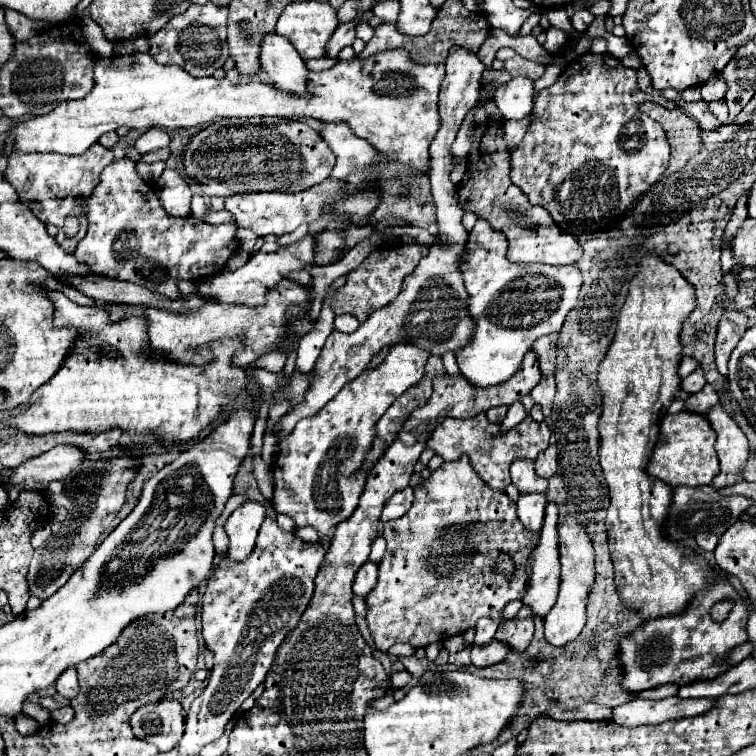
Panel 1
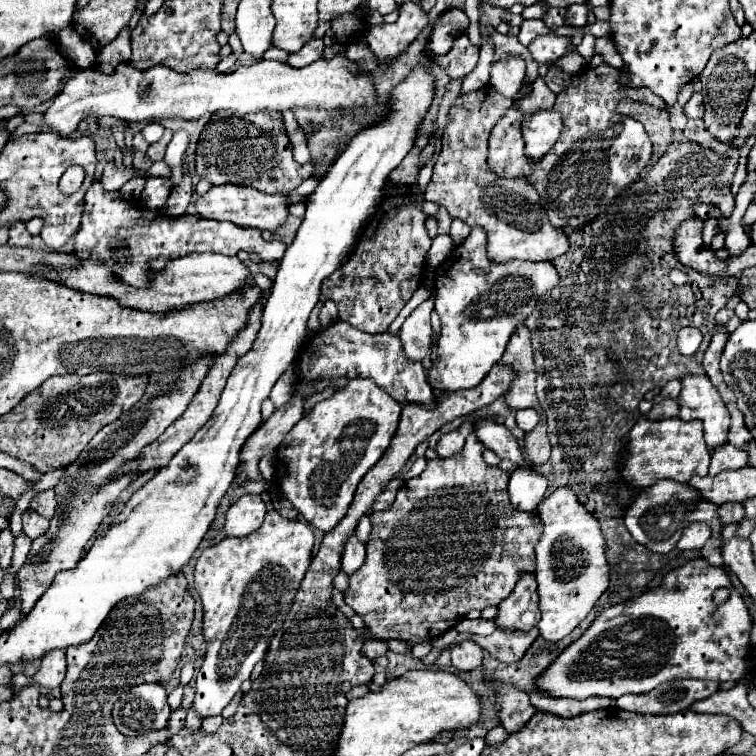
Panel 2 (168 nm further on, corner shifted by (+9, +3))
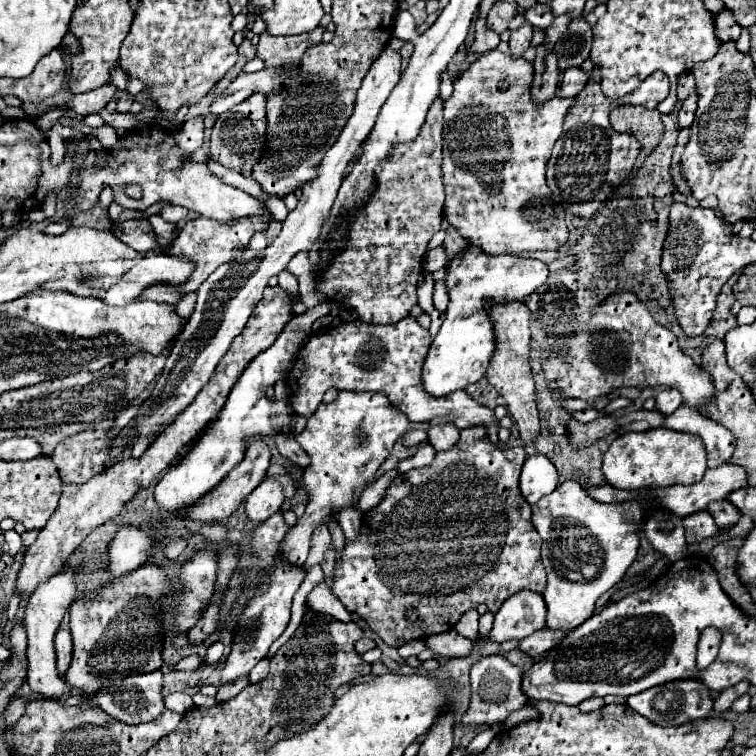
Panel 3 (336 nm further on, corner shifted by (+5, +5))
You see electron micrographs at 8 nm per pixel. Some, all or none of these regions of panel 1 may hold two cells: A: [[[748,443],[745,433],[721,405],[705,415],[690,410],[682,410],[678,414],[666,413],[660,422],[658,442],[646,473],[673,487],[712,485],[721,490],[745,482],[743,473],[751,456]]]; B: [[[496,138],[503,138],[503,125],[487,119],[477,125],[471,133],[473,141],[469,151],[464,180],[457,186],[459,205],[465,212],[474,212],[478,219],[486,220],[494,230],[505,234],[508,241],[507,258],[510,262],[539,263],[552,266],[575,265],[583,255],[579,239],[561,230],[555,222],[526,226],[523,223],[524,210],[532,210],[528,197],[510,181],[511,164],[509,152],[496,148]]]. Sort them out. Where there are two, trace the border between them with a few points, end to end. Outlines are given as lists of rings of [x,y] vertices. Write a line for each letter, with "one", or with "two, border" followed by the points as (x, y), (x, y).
A: two, border (705, 415), (716, 435), (714, 446), (719, 467), (717, 474), (710, 482), (711, 484)
B: one

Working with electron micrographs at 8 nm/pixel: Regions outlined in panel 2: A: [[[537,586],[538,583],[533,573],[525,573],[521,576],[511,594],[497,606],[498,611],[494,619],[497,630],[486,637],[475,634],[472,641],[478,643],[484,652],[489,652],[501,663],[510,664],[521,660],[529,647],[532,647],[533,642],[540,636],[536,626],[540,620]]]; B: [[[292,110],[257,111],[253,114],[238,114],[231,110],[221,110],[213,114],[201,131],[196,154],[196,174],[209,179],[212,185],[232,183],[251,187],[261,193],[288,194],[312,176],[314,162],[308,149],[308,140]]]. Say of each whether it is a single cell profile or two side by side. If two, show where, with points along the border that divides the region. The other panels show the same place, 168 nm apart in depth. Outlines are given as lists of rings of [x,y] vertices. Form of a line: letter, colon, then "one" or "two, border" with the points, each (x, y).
A: two, border (536, 626), (528, 630), (497, 630)
B: two, border (280, 112), (292, 156), (300, 164), (311, 162)

